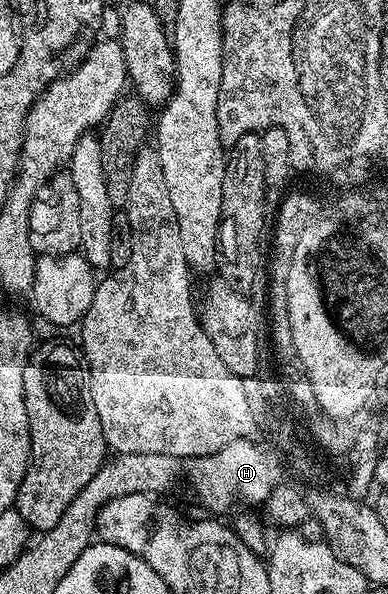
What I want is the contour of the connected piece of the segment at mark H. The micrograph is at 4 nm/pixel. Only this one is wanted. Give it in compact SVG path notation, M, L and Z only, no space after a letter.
M253 438L237 439L224 449L211 455L202 455L189 460L186 479L194 490L194 495L210 511L226 511L233 505L234 499L244 499L248 503L265 504L272 489L280 482L278 463L270 455L265 455L254 444Z

